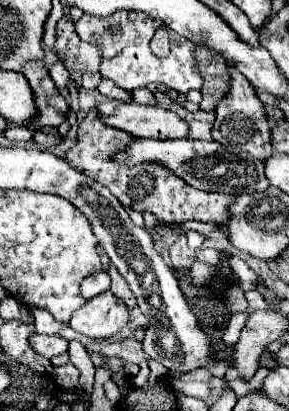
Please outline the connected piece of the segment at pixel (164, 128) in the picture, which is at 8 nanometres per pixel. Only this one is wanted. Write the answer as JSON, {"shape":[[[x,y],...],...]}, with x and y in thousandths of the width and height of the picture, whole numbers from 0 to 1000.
{"shape":[[[346,246],[332,251],[346,294],[450,324],[457,333],[526,333],[526,338],[616,338],[651,328],[651,304],[602,270],[554,255],[512,260],[484,251],[415,251],[415,246]]]}

